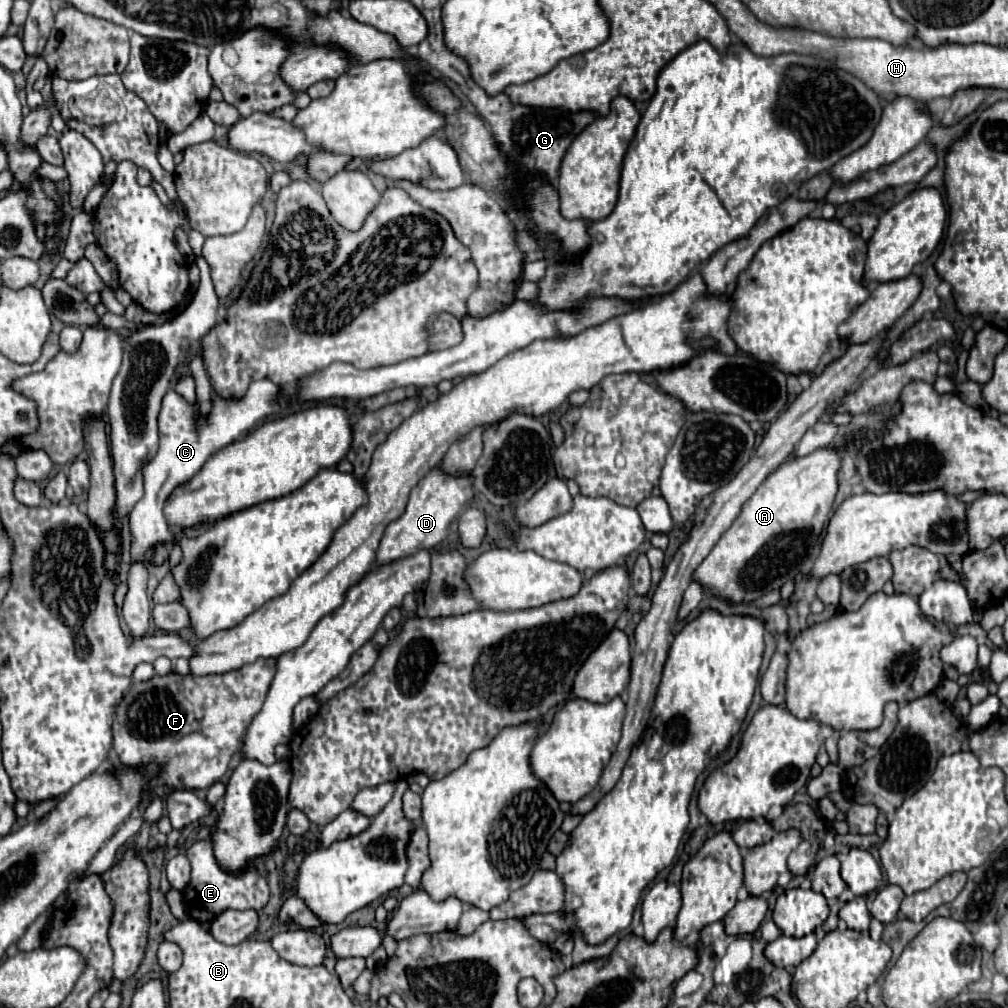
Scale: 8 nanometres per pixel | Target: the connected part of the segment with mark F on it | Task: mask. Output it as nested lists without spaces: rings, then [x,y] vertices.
[[[258,660],[256,664],[246,664],[240,670],[232,670],[226,674],[212,676],[154,676],[148,682],[134,682],[124,696],[122,704],[118,704],[116,720],[114,720],[114,750],[120,756],[120,762],[126,766],[144,766],[150,762],[160,764],[160,776],[150,782],[150,786],[168,784],[176,790],[202,790],[218,782],[230,758],[242,748],[246,728],[252,718],[260,712],[258,706],[266,700],[270,682],[274,674],[274,660]]]

